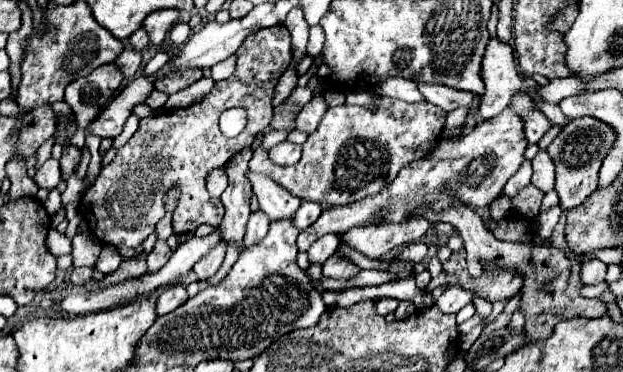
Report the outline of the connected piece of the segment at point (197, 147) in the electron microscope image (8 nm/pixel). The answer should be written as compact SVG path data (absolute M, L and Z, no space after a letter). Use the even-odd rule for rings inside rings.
M273 26L265 30L257 30L245 38L245 42L237 50L237 68L235 74L227 80L221 80L213 86L213 90L195 106L189 108L179 108L169 112L163 112L153 118L143 118L139 124L139 130L131 136L131 140L117 150L115 158L101 168L97 180L91 184L91 188L85 190L81 198L81 214L85 222L89 224L91 232L97 236L101 244L111 244L115 248L137 248L143 244L143 240L155 230L155 224L165 216L163 208L163 196L165 192L177 184L181 190L177 210L173 212L173 230L177 234L185 232L195 232L201 224L209 224L217 228L223 220L223 204L221 200L215 200L209 196L205 188L205 178L213 168L225 166L237 152L249 148L259 132L263 132L271 118L273 118L273 90L281 78L281 74L287 70L291 64L291 34L285 26ZM241 106L247 110L249 122L245 130L237 138L225 138L219 130L219 116L225 108Z

